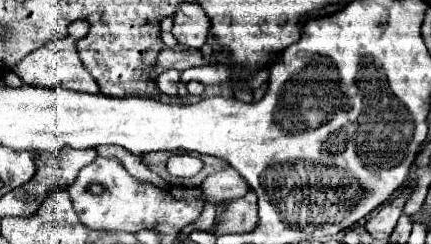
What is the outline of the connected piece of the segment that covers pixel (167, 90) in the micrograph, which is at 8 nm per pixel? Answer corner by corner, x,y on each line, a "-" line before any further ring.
168,70
168,72
162,72
158,78
156,78
156,86
162,94
166,96
176,96
178,94
178,82
180,82
180,72
176,70

